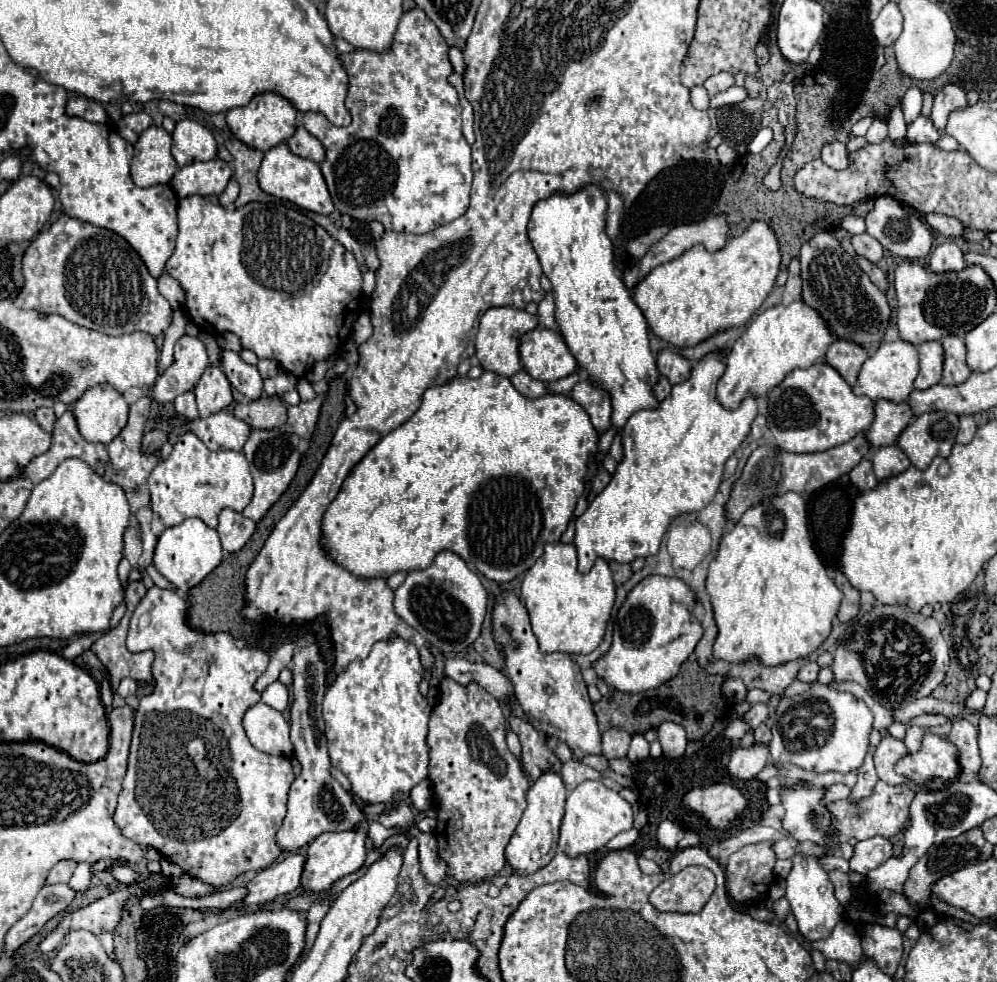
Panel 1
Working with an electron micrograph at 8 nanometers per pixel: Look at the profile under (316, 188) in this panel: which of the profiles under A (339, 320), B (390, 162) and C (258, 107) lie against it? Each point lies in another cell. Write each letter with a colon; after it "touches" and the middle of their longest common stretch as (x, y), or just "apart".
A: touches (297, 207)
B: touches (326, 185)
C: touches (274, 146)

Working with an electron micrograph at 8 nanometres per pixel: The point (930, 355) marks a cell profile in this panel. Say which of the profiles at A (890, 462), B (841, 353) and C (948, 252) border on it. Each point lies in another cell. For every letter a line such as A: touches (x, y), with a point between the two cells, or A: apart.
A: apart
B: apart
C: apart

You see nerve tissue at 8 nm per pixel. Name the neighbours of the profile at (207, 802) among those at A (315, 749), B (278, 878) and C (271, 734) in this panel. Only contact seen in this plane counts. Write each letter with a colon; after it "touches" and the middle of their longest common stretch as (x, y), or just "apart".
A: touches (284, 817)
B: touches (267, 867)
C: touches (250, 740)

